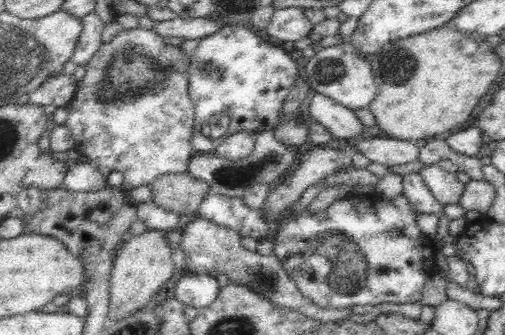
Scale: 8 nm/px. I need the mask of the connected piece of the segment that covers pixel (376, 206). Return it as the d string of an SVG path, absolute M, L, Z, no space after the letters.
M209 191L199 205L197 215L216 225L231 229L240 237L250 237L258 243L272 237L274 256L297 285L298 291L314 305L320 307L348 308L353 305L371 307L378 303L416 303L422 299L424 283L436 269L436 240L431 240L416 224L416 209L403 192L396 197L382 198L376 192L351 194L332 202L330 209L310 215L304 208L297 215L282 212L268 224L264 206L252 209L241 197Z

